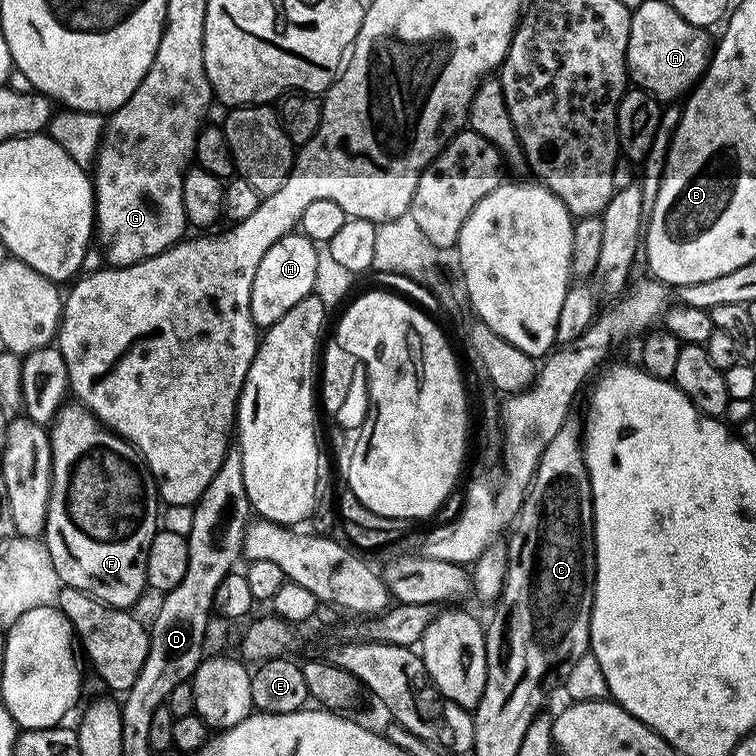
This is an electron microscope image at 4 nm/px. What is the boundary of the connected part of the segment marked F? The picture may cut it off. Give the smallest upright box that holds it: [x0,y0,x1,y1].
[42,402,158,609]

